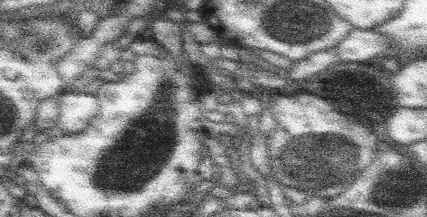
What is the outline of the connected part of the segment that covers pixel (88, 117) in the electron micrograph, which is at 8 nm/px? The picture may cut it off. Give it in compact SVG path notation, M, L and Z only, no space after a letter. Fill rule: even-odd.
M63 89L59 97L59 121L57 126L66 134L82 132L98 114L99 100L92 93L78 93Z

